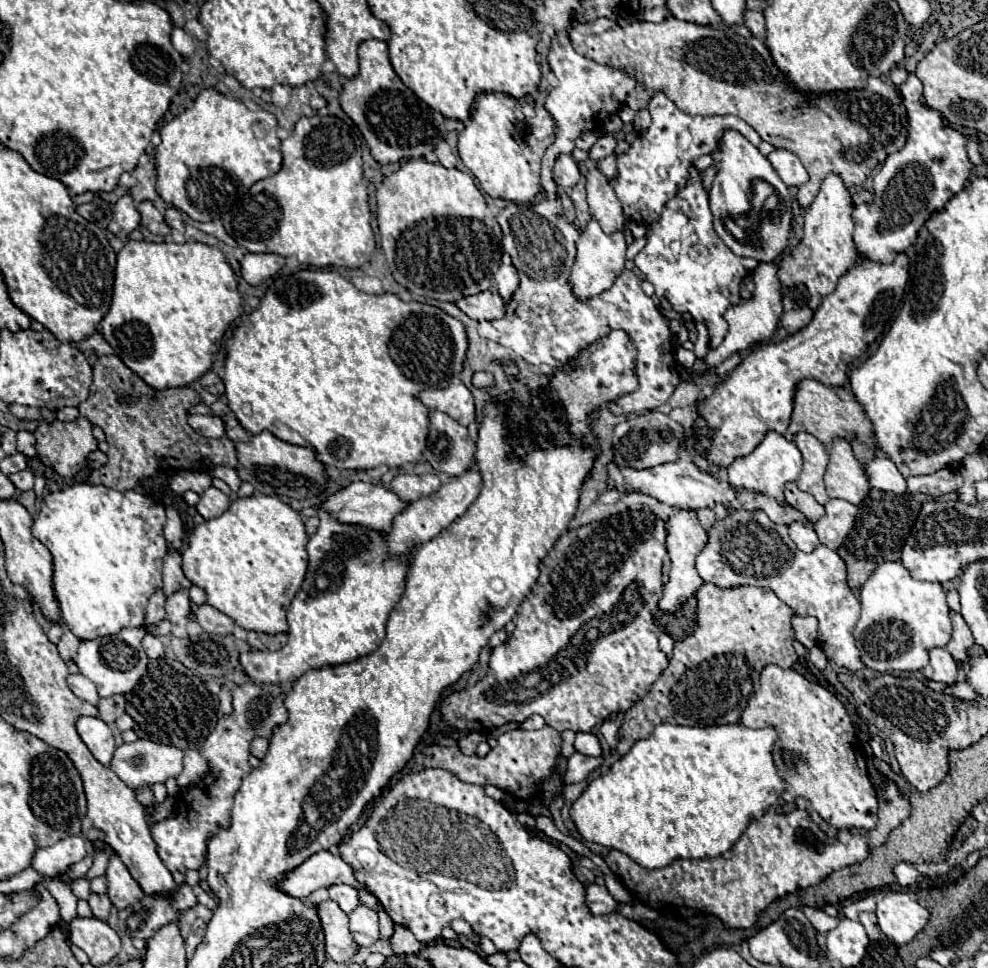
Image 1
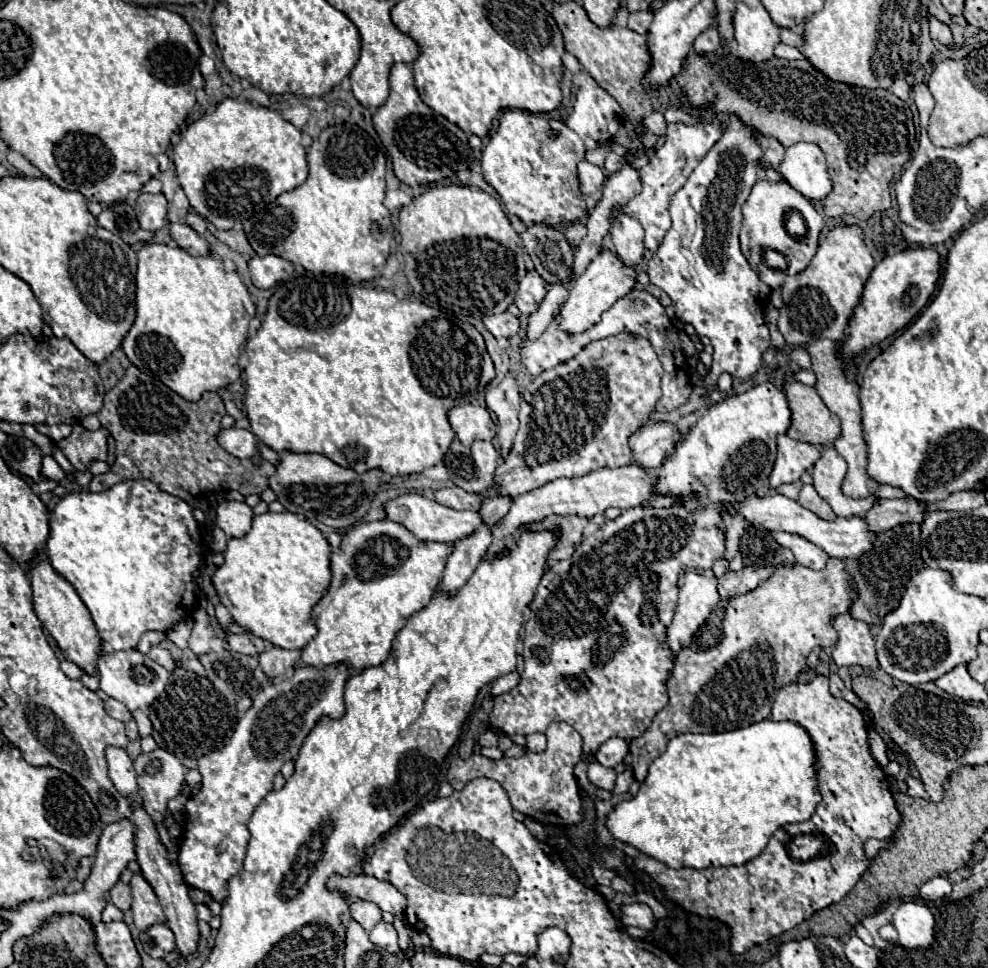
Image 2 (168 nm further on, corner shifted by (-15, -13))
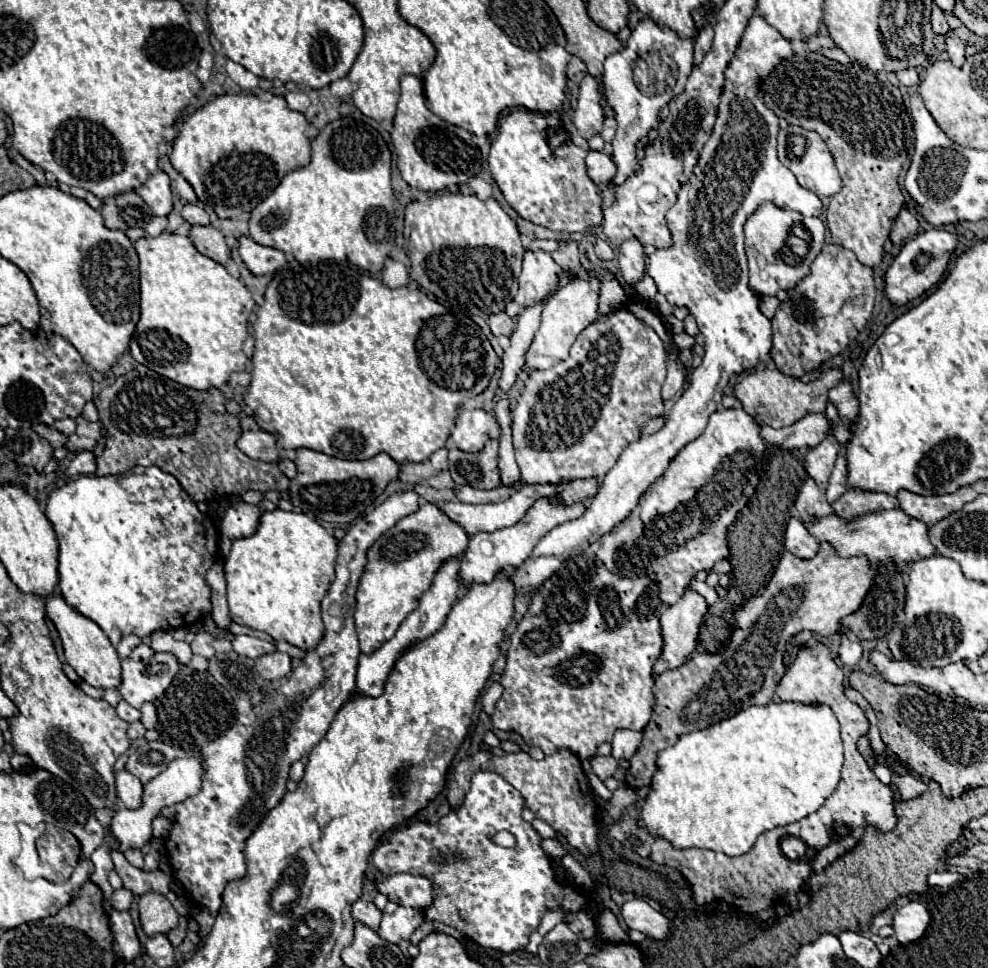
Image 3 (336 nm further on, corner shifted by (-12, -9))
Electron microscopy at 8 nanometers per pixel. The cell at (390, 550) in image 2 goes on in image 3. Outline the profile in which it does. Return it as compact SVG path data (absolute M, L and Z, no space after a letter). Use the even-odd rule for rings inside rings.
M423 503L413 515L399 519L387 529L367 551L367 565L355 593L355 631L359 637L361 653L375 653L389 641L405 617L417 609L421 595L431 587L433 575L443 561L461 555L469 545L467 533L445 517L433 503Z

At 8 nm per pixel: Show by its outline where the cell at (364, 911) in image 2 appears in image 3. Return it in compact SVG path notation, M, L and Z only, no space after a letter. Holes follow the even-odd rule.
M359 899L359 901L353 903L353 919L361 921L363 925L367 925L367 927L371 927L375 931L377 931L379 923L381 923L381 915L383 913L369 901L361 901Z

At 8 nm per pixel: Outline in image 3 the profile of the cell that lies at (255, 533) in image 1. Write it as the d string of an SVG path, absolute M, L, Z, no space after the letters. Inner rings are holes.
M281 509L265 511L261 515L257 531L251 537L235 539L231 545L231 553L225 561L227 603L231 619L239 625L265 631L275 641L287 641L305 651L313 649L323 637L321 599L325 597L331 581L335 579L335 559L337 559L337 539L317 521L295 511L291 513Z

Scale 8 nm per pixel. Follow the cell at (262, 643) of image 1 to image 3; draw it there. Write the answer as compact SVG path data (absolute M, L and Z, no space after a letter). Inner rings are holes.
M273 651L273 653L267 653L267 655L259 657L255 661L255 667L257 667L257 671L263 679L275 681L275 679L285 677L291 671L291 657L287 653Z

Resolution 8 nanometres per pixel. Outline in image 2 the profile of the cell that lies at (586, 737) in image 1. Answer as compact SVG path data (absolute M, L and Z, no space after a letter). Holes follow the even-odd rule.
M614 737L614 739L608 739L608 741L598 749L596 761L598 761L600 765L604 765L604 767L616 767L618 763L624 761L626 753L628 753L628 743L626 743L624 739Z

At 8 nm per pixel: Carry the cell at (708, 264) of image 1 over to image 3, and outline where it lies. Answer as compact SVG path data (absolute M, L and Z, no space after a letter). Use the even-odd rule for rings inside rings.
M753 15L745 27L735 57L725 71L717 123L693 169L695 181L687 183L687 191L685 185L681 185L681 203L677 193L675 205L667 211L673 245L655 251L649 257L647 275L653 277L659 293L663 293L671 305L687 307L695 317L699 331L705 335L703 363L693 371L691 385L673 405L665 427L657 433L641 435L639 441L631 443L621 453L617 465L605 475L601 491L593 497L593 503L583 517L551 529L535 545L533 555L513 571L511 581L517 591L535 593L567 559L579 555L585 547L621 523L621 519L625 519L625 515L637 505L643 491L665 473L675 455L701 435L709 415L719 409L729 379L737 373L767 367L771 363L771 321L759 311L759 295L749 287L743 225L763 201L773 201L777 207L793 209L803 215L821 215L823 211L819 197L803 189L795 175L779 163L775 151L779 119L761 103L761 79L765 79L787 55L793 55L791 43L761 15ZM697 185L703 185L707 201L697 201ZM683 193L695 195L695 199L687 199L693 203L683 203Z

